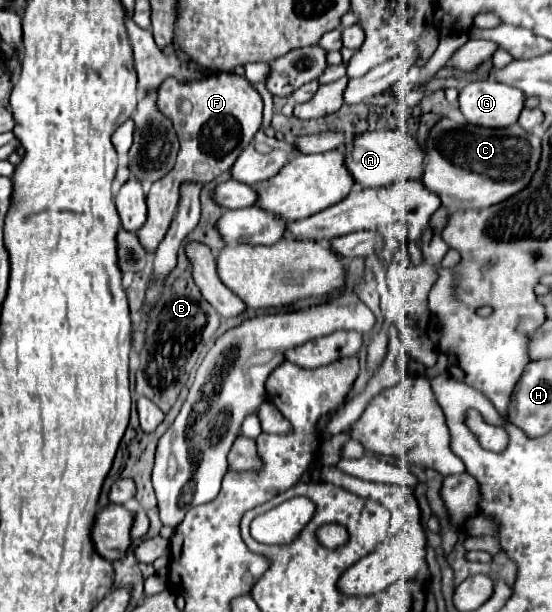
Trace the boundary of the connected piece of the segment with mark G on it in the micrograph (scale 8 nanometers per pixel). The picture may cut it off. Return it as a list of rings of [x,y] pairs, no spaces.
[[[474,81],[460,91],[458,103],[468,123],[496,129],[518,121],[524,107],[524,93],[498,81]]]

